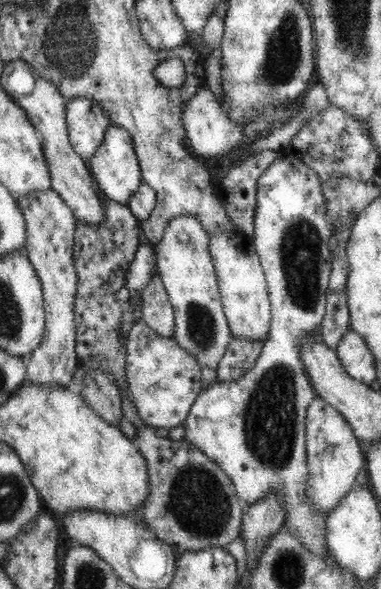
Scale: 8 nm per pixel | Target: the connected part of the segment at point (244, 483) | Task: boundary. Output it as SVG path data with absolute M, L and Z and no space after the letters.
M287 156L283 158L285 160L275 159L257 180L257 208L251 239L260 258L270 294L271 322L267 340L263 342L255 366L237 381L221 383L216 380L215 384L202 388L184 422L184 438L225 471L245 506L263 498L267 491L279 493L285 501L284 524L295 533L295 537L307 550L334 559L326 543L326 517L309 506L305 493L309 474L305 444L306 412L317 394L300 359L300 340L313 335L326 311L326 294L332 271L330 246L333 232L327 220L327 207L319 175L302 160Z

